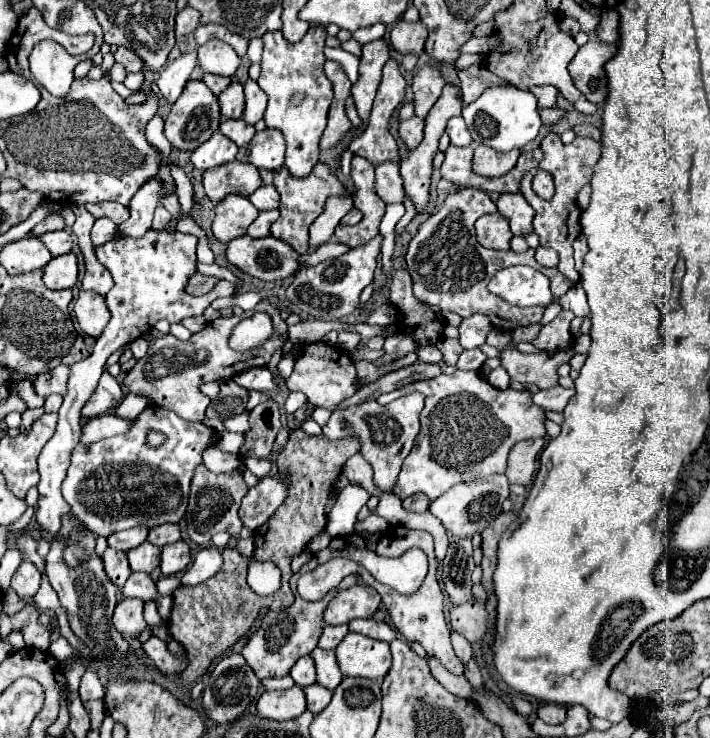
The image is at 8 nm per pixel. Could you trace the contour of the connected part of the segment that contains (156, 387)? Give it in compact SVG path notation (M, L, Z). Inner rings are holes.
M262 299L258 303L258 309L268 311L270 317L274 319L274 327L276 327L274 337L264 347L254 349L252 353L236 353L228 347L228 335L232 333L234 325L238 321L242 321L244 317L250 317L254 311L246 311L240 317L238 315L220 317L220 319L214 319L214 321L206 323L206 327L202 331L194 333L188 341L180 341L170 333L152 341L148 353L142 359L138 359L136 365L132 367L132 371L126 375L124 385L128 387L128 391L132 391L136 395L148 395L158 405L168 407L170 411L174 411L178 417L182 417L186 421L202 421L204 411L210 403L210 399L206 395L202 395L202 391L200 391L202 383L230 379L230 377L234 377L242 371L248 371L252 367L266 367L272 361L272 355L276 351L282 353L284 345L288 343L288 337L286 337L288 325L280 317L278 305L268 301L268 299Z

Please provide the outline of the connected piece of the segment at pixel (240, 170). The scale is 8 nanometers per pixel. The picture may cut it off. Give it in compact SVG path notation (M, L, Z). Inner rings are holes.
M230 161L204 173L204 189L212 201L222 201L230 193L252 195L262 185L260 173L252 163Z

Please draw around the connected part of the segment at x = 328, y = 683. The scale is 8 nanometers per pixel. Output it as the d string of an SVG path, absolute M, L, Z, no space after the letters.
M314 649L312 659L316 661L316 683L334 691L334 687L342 681L342 673L338 669L338 661L334 651L326 651L326 649Z

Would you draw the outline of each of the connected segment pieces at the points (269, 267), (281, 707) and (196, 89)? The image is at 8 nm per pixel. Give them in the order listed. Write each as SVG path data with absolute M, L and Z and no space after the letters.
M244 235L230 241L226 259L244 273L262 281L286 279L294 275L300 265L300 255L288 243L272 235L264 239Z
M292 685L290 689L282 689L282 691L264 691L258 697L256 707L260 717L286 721L306 711L306 699L302 687Z
M190 79L178 101L172 105L172 111L164 125L164 135L172 143L172 147L182 151L192 151L204 141L208 141L212 133L218 129L218 125L220 125L220 105L216 95L206 87L202 79Z

